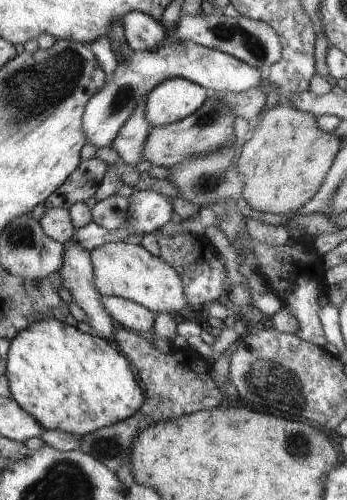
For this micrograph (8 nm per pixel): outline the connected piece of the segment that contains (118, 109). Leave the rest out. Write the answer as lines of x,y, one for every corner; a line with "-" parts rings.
191,41
165,42
160,48
133,51
125,60
118,62
115,72
105,80
100,91
90,95
83,113
83,130
87,143
103,148
117,138
121,126
127,122
139,104
146,103
146,96
157,84
169,78
185,78
205,87
209,92
238,93
257,87
263,80
261,70
237,60
234,56
213,50

